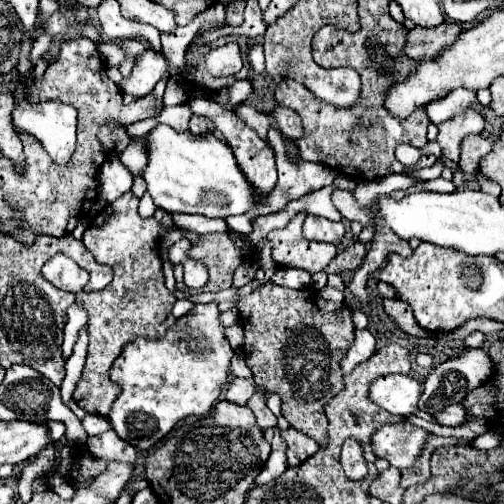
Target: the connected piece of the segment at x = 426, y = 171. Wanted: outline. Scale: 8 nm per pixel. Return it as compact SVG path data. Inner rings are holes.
M438 159L437 162L431 167L423 168L418 171L413 171L405 174L412 178L418 178L420 180L428 181L440 177L444 168L445 164L443 160Z

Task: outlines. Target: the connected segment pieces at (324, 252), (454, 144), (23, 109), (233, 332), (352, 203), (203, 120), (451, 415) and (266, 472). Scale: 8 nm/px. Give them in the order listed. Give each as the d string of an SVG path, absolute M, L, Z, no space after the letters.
M300 211L284 229L270 231L268 239L274 247L272 257L280 267L298 267L308 273L318 273L336 257L338 251L332 243L304 239L302 224L306 216L306 211Z
M466 109L460 115L454 115L438 125L436 141L442 147L442 157L458 163L460 159L460 141L468 133L480 133L484 129L484 117L474 109Z
M16 87L12 91L12 95L14 95L14 111L12 111L14 129L18 133L36 137L42 143L42 147L48 151L52 161L56 161L58 165L66 165L76 149L76 109L72 105L62 103L62 101L32 103L28 99L26 87Z
M240 321L226 329L226 337L228 337L228 341L230 341L230 345L232 345L234 351L238 351L238 349L244 345L244 333L242 333L242 329L244 329L244 327L242 327Z
M334 189L332 192L332 201L341 213L342 217L350 221L360 221L364 227L366 225L372 225L375 227L375 223L372 217L370 217L369 210L360 209L353 197L353 194L349 191Z
M192 115L192 119L190 119L190 131L192 131L192 133L196 133L196 135L212 133L212 131L214 131L214 123L212 123L208 117Z
M450 405L450 407L444 407L442 411L438 411L436 415L436 423L438 425L446 425L446 427L456 427L456 425L462 425L464 423L464 409L462 405Z
M272 451L270 457L268 457L268 461L266 461L266 465L262 467L262 471L258 473L258 477L256 477L254 483L256 483L256 485L264 485L264 483L280 477L286 469L288 469L288 465L286 465L286 455L284 455L282 451Z

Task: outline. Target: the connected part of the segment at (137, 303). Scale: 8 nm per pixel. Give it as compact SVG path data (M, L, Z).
M128 191L118 201L106 205L102 211L96 213L82 237L84 247L94 255L94 259L102 265L106 263L114 271L114 279L102 291L85 292L83 288L88 283L88 273L62 253L54 255L42 267L42 275L52 285L62 291L74 293L76 301L82 301L88 309L88 355L82 377L74 389L74 399L86 413L108 417L110 407L120 393L120 387L110 381L108 371L114 359L120 355L122 347L136 337L158 339L176 321L172 315L172 305L176 297L164 285L158 239L158 221L154 217L142 219L138 215L138 199Z

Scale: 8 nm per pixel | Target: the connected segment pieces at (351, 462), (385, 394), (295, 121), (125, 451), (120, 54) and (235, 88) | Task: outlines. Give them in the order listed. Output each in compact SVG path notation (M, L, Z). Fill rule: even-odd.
M354 439L344 441L340 461L342 461L342 467L344 467L348 479L360 481L362 477L366 477L368 467L366 467L366 461L362 457L362 447L360 447L358 441L354 441Z
M384 375L372 381L370 401L392 415L408 417L416 413L420 391L422 387L412 375Z
M272 107L270 109L272 117L276 117L276 125L280 129L280 133L288 139L300 139L302 135L302 121L300 121L300 115L296 115L292 109L288 107Z
M108 429L106 433L96 435L96 437L88 437L86 445L94 457L102 457L108 463L110 461L136 463L136 449L128 445L124 439L120 439L114 429Z
M100 43L98 53L106 67L118 67L124 59L124 51L116 43Z
M236 81L236 83L230 87L230 101L232 101L232 107L238 105L238 103L242 103L242 101L246 101L250 93L252 93L250 81ZM236 99L240 99L240 101L236 101Z

